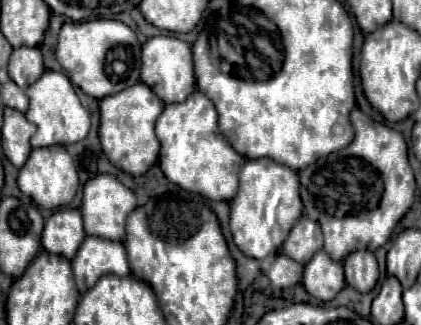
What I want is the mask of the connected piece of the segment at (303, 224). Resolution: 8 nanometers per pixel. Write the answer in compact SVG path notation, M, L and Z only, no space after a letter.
M302 216L292 228L292 232L288 234L286 242L282 244L282 254L290 256L300 264L306 264L318 250L322 250L320 224Z

